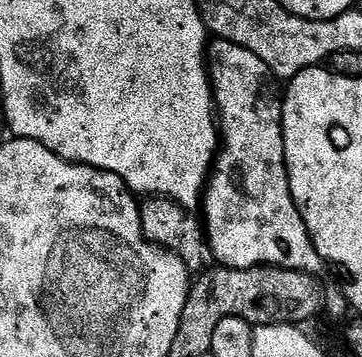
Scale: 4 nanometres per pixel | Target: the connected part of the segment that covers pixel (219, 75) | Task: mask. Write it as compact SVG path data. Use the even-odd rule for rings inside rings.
M213 40L208 43L207 61L209 79L212 82L215 113L219 119L220 146L219 153L213 163L213 169L209 175L207 189L203 194L203 211L205 210L203 229L207 235L212 257L214 259L217 258L216 261L220 265L230 266L236 270L246 270L247 268L255 268L256 266L278 266L284 270L298 270L299 272L316 276L323 275L322 273L326 273L327 270L325 261L319 256L319 252L307 232L307 224L303 224L303 220L299 216L299 208L295 208L293 197L291 196L289 173L287 172L287 164L285 163L283 124L281 123L281 103L283 98L279 93L279 86L273 77L273 73L267 68L267 64L263 64L263 60L259 60L259 56L255 56L255 52L247 52L247 48L239 48L239 44L231 44L230 42L220 40Z

